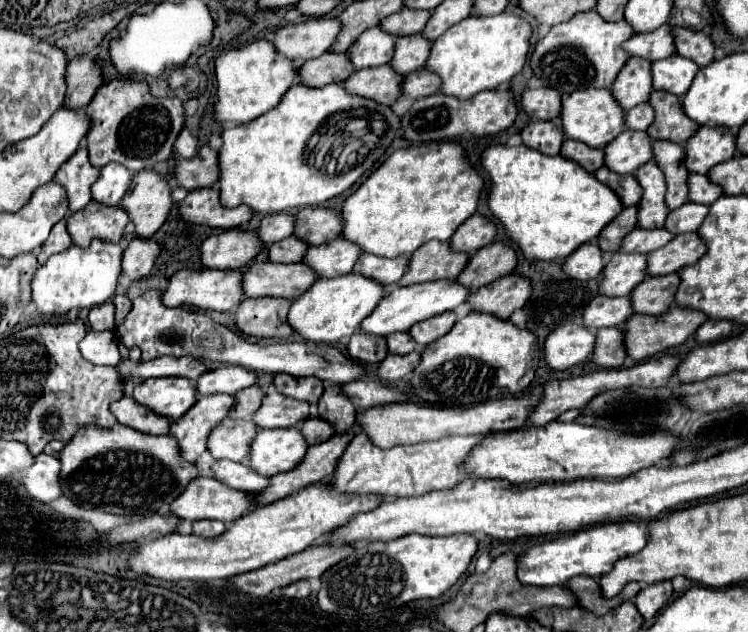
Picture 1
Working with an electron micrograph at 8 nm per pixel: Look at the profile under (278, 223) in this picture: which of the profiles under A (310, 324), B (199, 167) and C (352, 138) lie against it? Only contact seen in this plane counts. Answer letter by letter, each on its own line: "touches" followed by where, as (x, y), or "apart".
A: apart
B: apart
C: touches (278, 212)

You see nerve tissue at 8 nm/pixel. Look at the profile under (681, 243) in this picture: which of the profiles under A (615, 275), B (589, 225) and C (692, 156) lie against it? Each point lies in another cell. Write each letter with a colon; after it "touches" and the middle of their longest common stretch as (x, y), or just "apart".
A: touches (646, 265)
B: apart
C: apart

